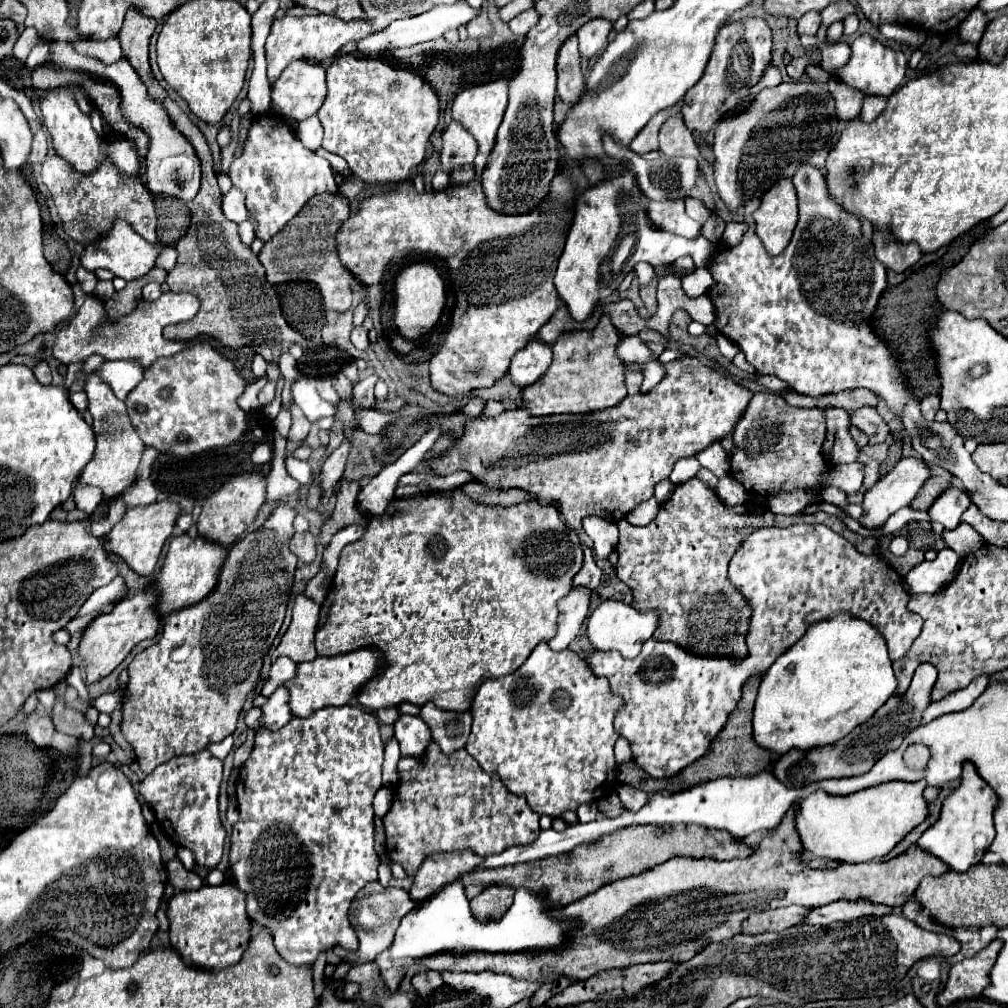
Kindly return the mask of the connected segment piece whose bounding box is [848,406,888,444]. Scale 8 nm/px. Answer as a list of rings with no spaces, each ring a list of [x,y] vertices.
[[[862,406],[862,410],[854,410],[848,416],[850,416],[850,424],[852,426],[858,426],[862,432],[866,432],[870,436],[870,444],[884,442],[884,438],[888,436],[888,426],[880,418],[876,408]]]

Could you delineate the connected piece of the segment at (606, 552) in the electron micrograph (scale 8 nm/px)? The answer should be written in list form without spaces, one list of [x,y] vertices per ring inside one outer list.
[[[586,516],[582,520],[582,528],[592,538],[596,556],[606,560],[614,552],[614,548],[616,548],[616,540],[618,540],[616,524],[608,522],[604,518],[598,518],[598,516]]]

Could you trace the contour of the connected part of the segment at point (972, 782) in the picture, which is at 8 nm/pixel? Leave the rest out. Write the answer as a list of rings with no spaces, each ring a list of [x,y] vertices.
[[[964,762],[962,768],[962,784],[944,800],[940,818],[920,836],[918,846],[928,850],[936,858],[942,858],[952,870],[964,872],[970,866],[978,864],[982,856],[988,852],[988,846],[994,840],[994,810],[1000,798],[996,798],[994,790],[980,778],[976,766],[972,762]]]

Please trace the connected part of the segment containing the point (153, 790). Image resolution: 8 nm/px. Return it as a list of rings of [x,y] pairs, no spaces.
[[[208,750],[192,756],[178,756],[154,768],[140,784],[140,794],[152,808],[166,836],[176,844],[192,850],[198,866],[216,866],[222,858],[226,830],[218,818],[218,790],[222,780],[222,762]]]

